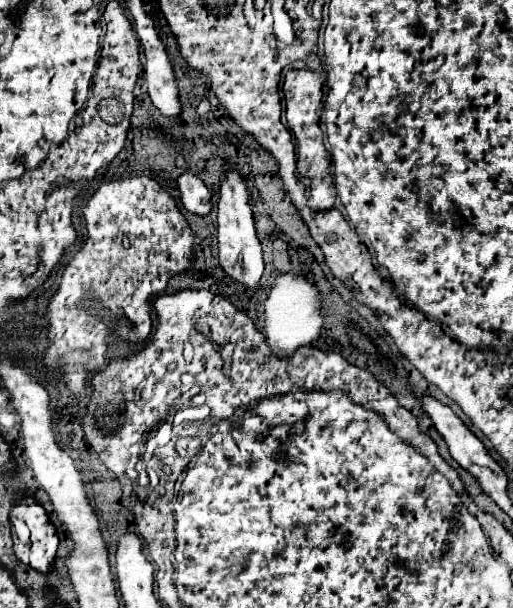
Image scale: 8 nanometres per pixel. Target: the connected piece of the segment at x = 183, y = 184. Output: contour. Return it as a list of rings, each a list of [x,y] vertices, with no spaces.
[[[183,173],[177,179],[177,187],[181,193],[181,203],[185,205],[187,211],[197,213],[197,215],[209,215],[211,211],[211,191],[205,187],[205,183],[193,175],[193,173]]]

